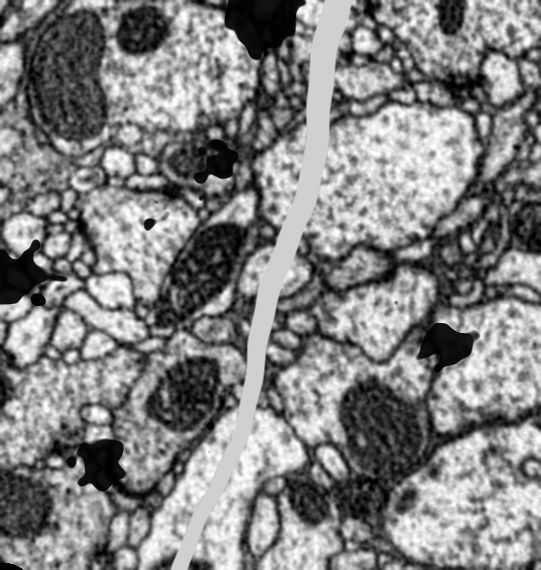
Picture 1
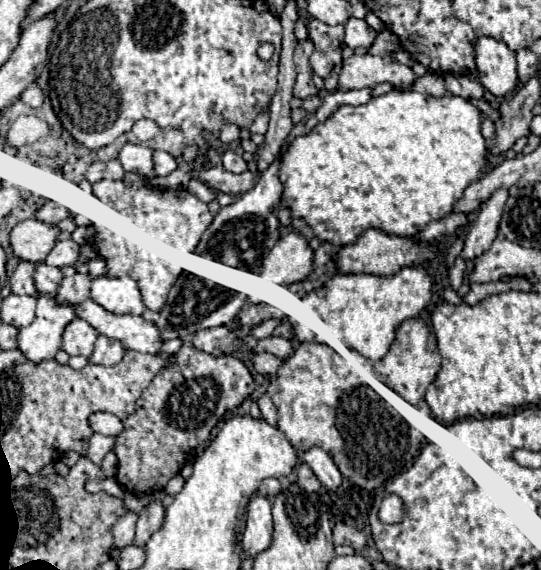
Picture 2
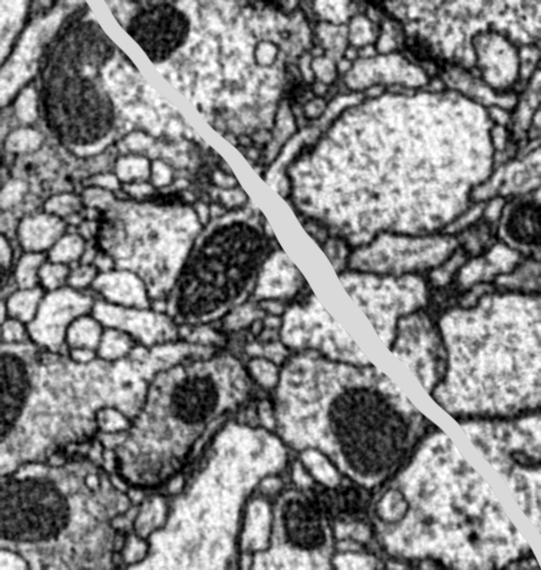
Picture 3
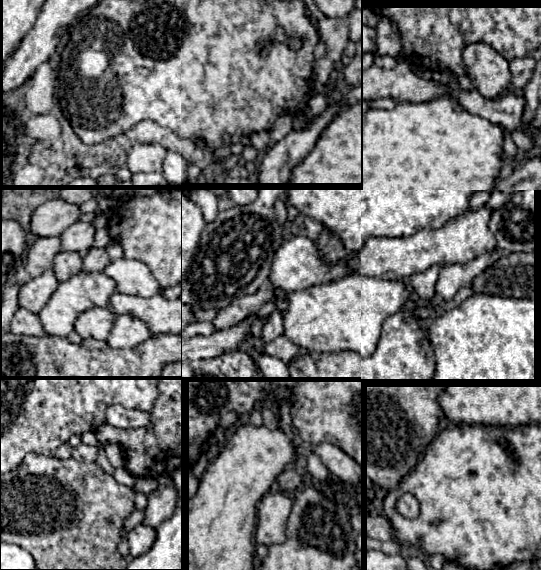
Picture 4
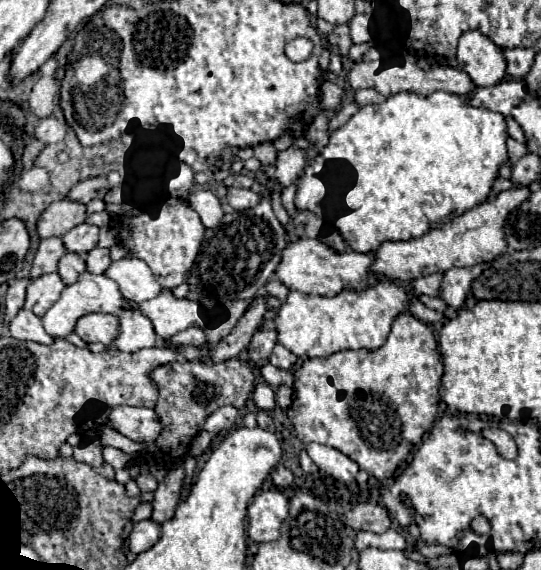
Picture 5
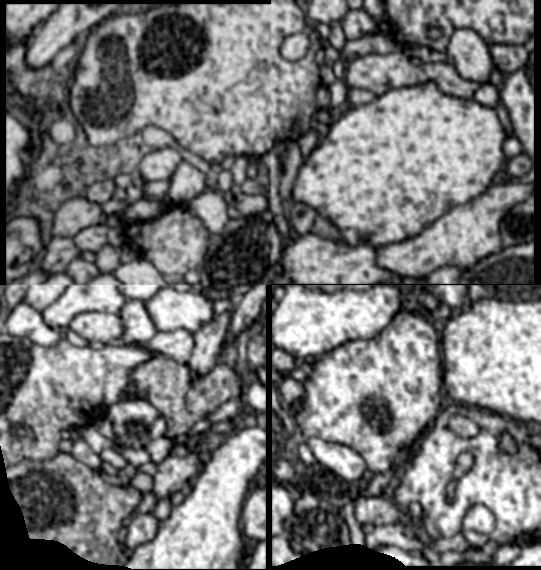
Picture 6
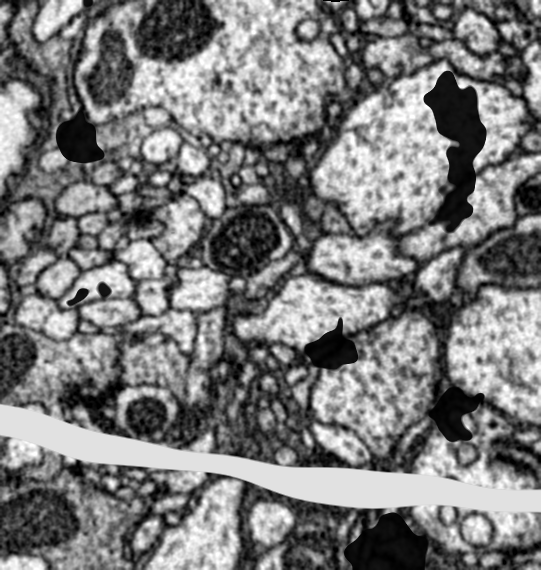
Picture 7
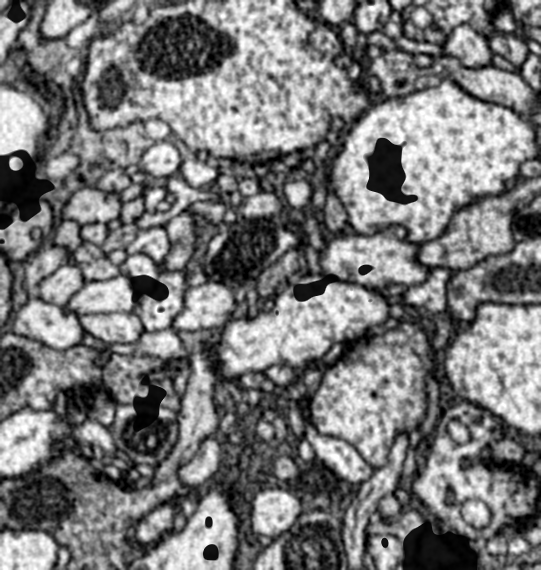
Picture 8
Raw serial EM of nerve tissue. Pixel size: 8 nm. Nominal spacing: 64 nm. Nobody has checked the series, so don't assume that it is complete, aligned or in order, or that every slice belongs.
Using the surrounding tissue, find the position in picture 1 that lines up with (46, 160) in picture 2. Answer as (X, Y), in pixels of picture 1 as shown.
(32, 167)

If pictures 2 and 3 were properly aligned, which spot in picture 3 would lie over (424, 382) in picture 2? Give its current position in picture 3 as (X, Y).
(428, 380)

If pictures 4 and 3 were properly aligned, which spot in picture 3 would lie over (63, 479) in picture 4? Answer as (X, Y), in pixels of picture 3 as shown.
(60, 482)

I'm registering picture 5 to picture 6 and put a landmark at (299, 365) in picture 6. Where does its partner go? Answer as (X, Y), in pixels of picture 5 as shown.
(298, 369)

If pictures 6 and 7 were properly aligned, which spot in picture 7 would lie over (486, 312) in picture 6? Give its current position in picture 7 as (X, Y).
(488, 300)

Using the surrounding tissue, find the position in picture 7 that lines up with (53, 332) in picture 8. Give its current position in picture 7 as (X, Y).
(55, 322)

